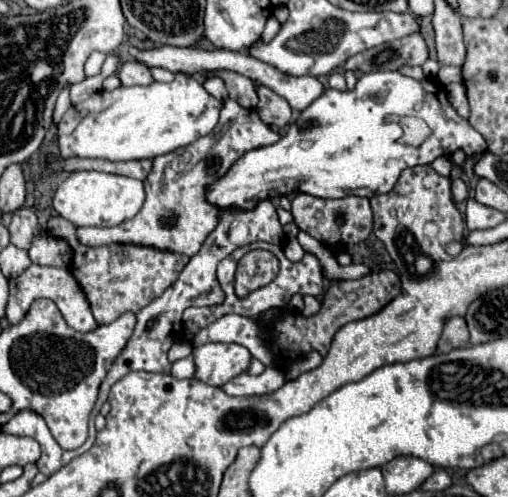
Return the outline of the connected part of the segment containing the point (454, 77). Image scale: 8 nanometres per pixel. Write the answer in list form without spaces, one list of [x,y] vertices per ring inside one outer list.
[[[442,65],[440,71],[438,71],[438,79],[440,79],[444,85],[456,83],[456,81],[462,79],[462,69],[460,69],[460,67],[446,67],[446,65]]]

